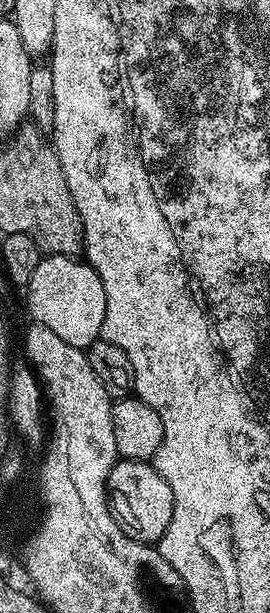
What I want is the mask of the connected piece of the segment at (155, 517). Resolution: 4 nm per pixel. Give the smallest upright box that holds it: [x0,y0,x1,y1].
[106,458,174,544]

